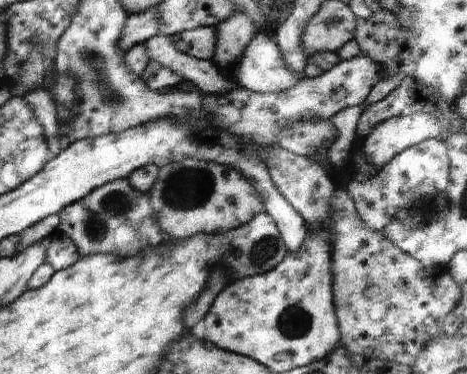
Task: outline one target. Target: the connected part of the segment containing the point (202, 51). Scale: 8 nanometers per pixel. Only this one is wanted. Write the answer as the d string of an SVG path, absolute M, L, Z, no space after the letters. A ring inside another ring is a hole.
M203 27L186 30L170 37L173 46L189 56L211 61L217 49L217 34L215 27Z

